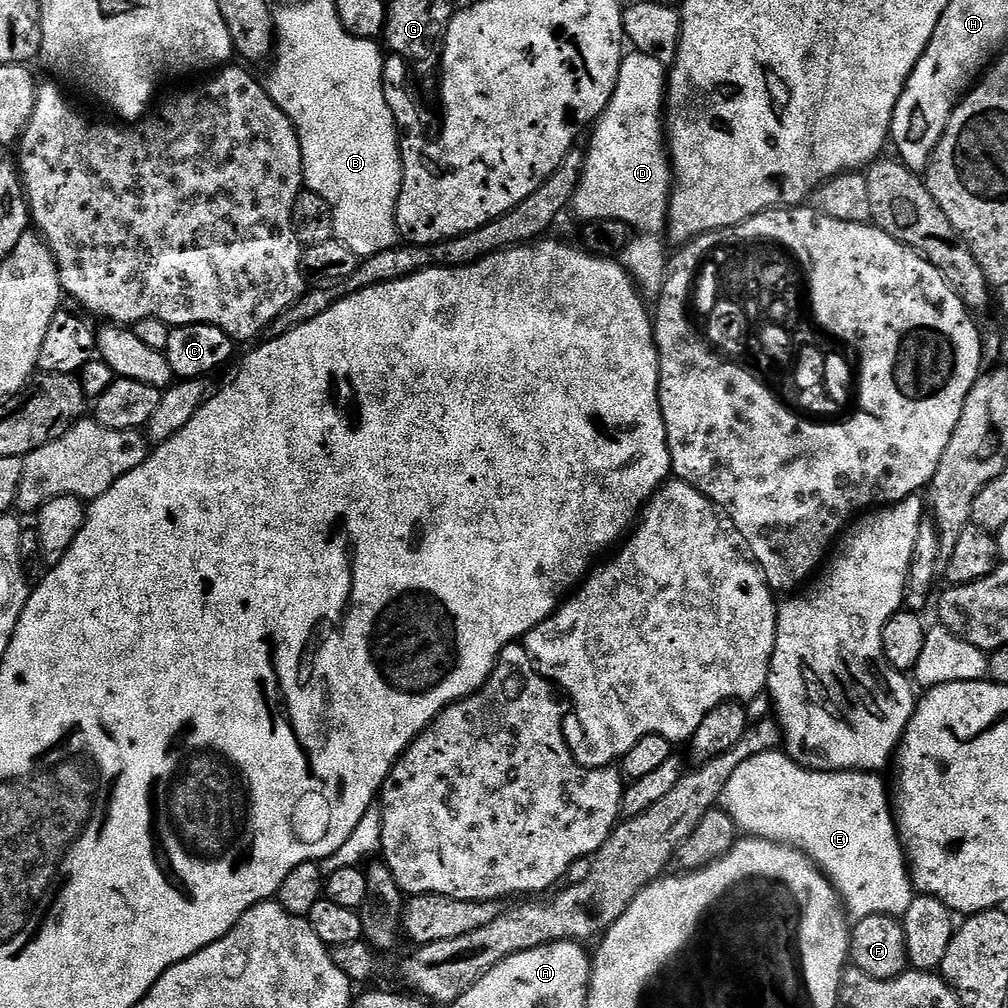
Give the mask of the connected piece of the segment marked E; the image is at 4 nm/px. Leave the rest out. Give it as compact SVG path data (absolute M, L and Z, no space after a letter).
M783 751L763 752L757 756L746 758L738 770L734 770L730 782L726 782L726 790L722 797L722 807L730 818L734 818L737 829L748 836L756 836L759 840L773 840L776 844L787 844L803 852L821 872L827 876L828 881L836 887L840 894L840 899L844 901L844 906L849 917L861 920L874 914L883 916L903 917L906 910L910 910L910 902L914 895L912 886L912 877L908 861L904 854L904 848L900 844L900 833L896 831L896 817L894 815L893 805L890 803L890 792L884 789L884 784L880 781L879 775L870 772L819 772L813 768L803 768L801 764L796 763L791 756Z

